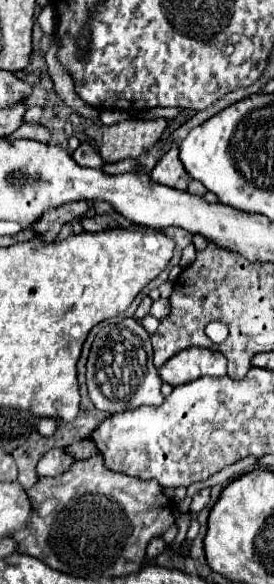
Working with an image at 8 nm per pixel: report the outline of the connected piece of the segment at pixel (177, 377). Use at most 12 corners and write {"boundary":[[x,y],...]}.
{"boundary":[[189,347],[161,369],[163,383],[179,387],[199,377],[227,375],[223,353]]}

